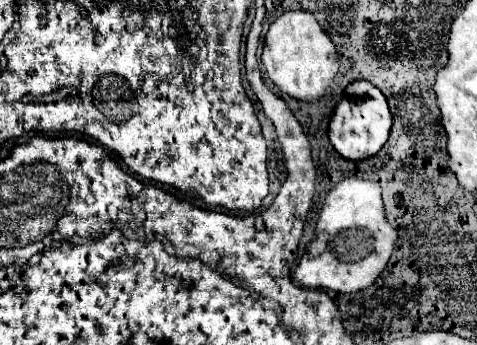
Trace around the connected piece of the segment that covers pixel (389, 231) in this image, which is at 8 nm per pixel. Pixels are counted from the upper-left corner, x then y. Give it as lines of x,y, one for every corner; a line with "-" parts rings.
345,178
325,198
319,212
319,230
329,232
327,250
315,258
301,258
295,268
295,280
303,288
357,292
369,288
385,270
397,244
397,230
387,222
381,188
377,182
361,178

